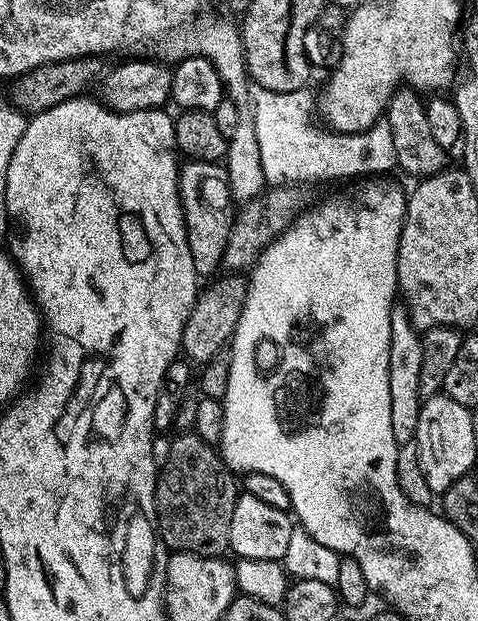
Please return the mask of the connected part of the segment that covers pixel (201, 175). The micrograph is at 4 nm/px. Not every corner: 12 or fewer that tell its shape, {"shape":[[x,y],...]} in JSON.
{"shape":[[221,163],[180,172],[182,211],[199,277],[223,267],[230,181]]}

